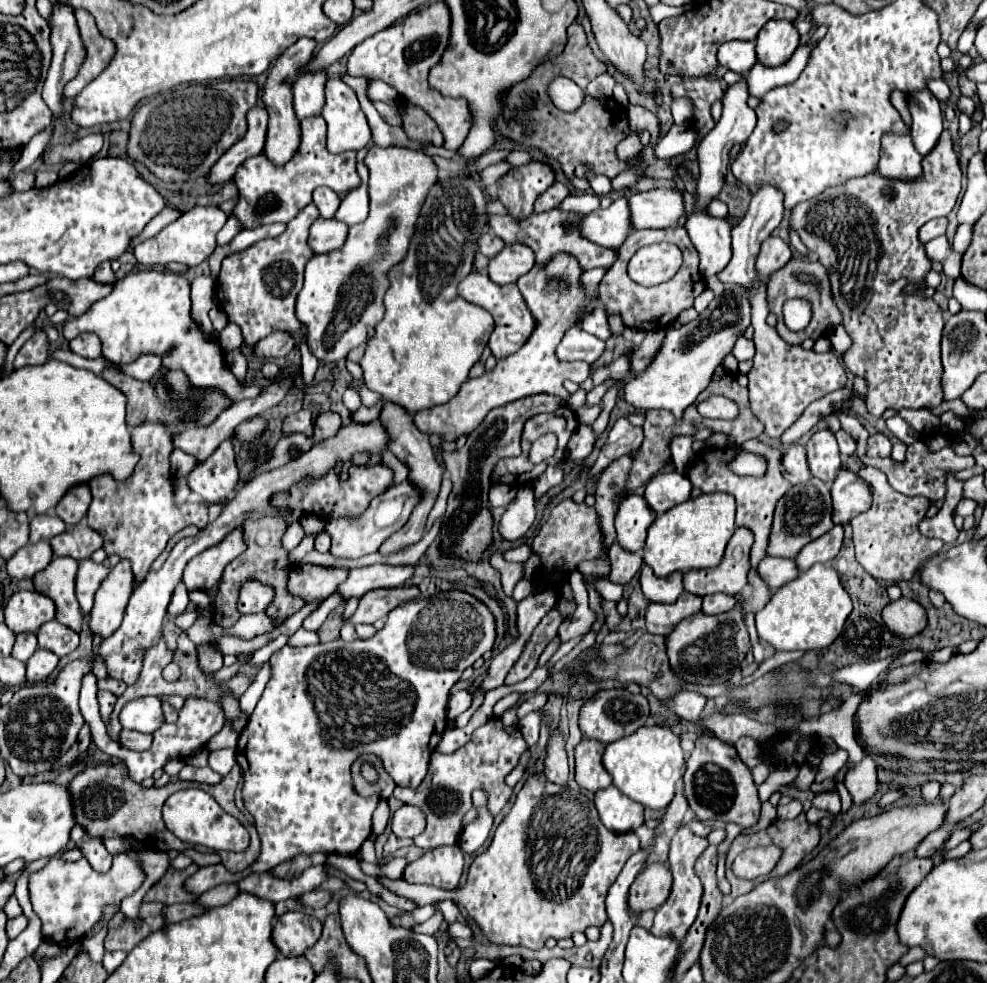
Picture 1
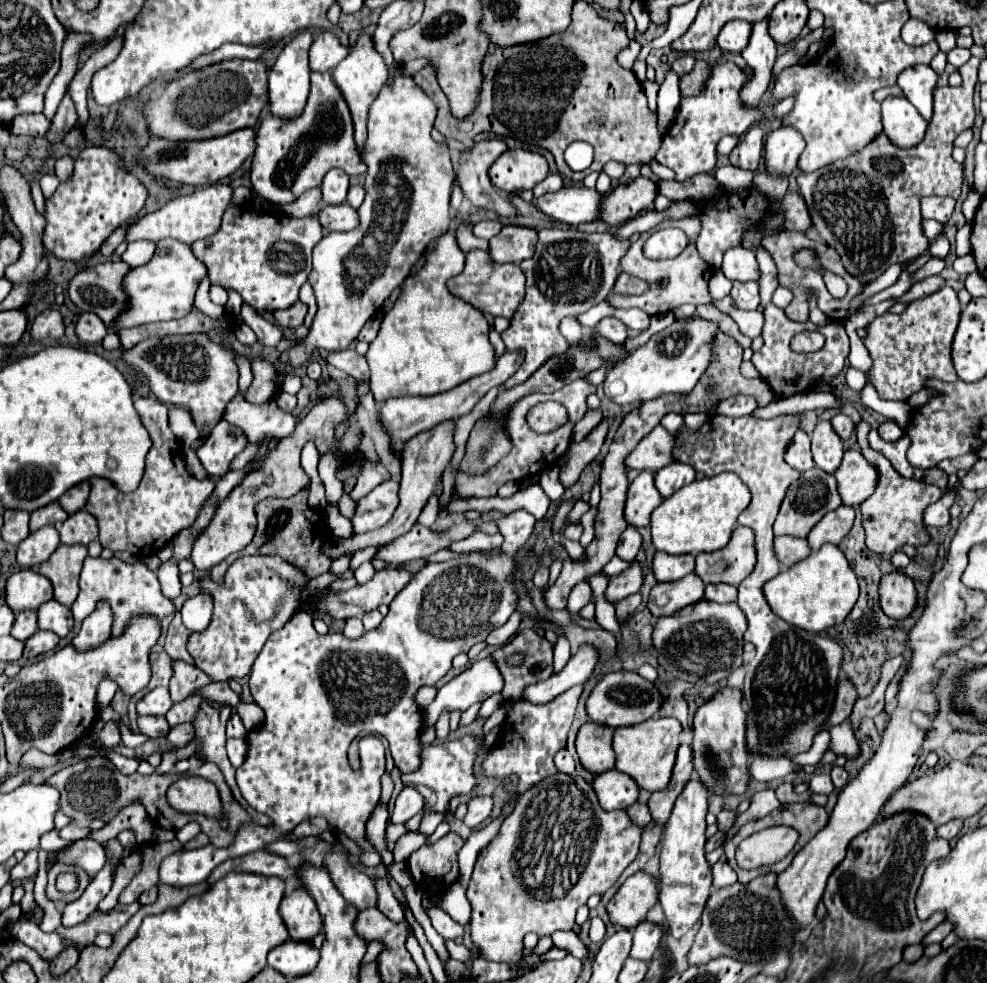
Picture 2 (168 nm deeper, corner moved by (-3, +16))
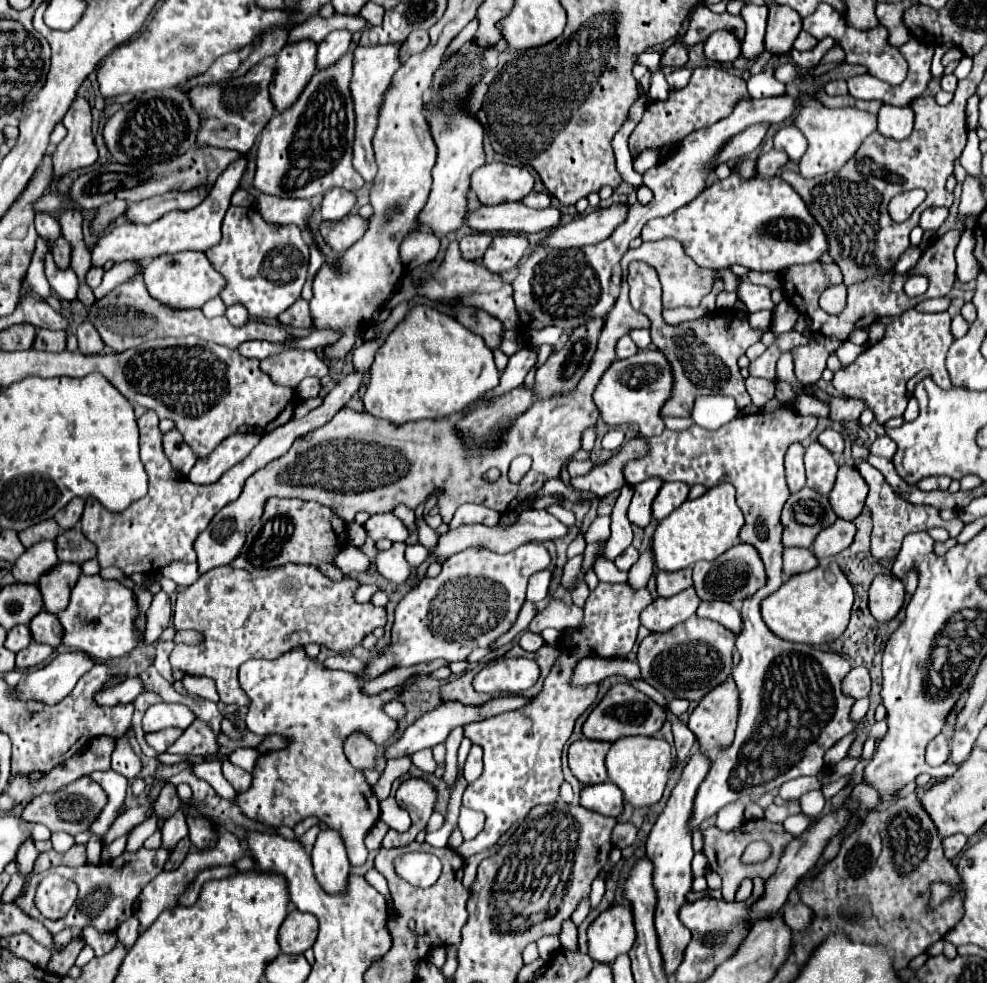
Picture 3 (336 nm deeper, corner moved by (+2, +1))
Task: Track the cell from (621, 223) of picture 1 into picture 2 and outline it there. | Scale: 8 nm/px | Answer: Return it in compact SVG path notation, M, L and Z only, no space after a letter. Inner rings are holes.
M569 186L569 188L561 188L559 192L549 192L545 196L533 198L533 204L545 216L557 222L577 226L599 218L601 200L603 196L597 190Z

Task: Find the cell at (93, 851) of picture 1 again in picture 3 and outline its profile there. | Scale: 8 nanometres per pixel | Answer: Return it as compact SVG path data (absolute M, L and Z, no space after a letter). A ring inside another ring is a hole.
M52 833L52 839L50 841L52 841L54 849L60 851L60 853L68 851L74 845L74 837L72 835L66 835L66 833Z

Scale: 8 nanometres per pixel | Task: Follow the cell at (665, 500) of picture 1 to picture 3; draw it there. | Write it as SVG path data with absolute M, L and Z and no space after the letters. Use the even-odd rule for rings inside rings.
M670 481L670 483L662 483L654 503L652 503L652 515L654 519L662 521L664 517L668 517L674 509L678 509L686 499L688 499L690 487L682 481Z

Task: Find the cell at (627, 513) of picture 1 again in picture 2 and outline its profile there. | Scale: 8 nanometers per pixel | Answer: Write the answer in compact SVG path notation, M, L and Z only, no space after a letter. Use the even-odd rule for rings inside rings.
M643 470L629 486L627 504L625 504L625 520L635 528L647 526L651 512L663 502L661 494L655 488L653 476L655 476L653 472Z

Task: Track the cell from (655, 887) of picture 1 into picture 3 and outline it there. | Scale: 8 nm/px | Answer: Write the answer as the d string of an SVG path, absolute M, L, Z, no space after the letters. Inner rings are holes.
M614 905L604 913L600 913L596 921L588 927L588 955L598 963L612 963L618 955L630 951L634 939L636 939L636 927L630 905Z

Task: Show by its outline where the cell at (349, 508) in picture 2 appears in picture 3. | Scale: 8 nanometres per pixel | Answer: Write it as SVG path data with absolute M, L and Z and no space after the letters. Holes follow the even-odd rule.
M356 521L348 523L348 537L350 537L350 543L356 545L356 547L362 547L364 545L364 539L366 539L366 531L362 525L358 525Z

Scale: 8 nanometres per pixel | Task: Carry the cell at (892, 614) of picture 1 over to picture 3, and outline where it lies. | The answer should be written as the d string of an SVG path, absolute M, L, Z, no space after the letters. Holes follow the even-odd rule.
M878 575L872 581L868 605L876 621L894 619L904 605L904 583L894 575Z

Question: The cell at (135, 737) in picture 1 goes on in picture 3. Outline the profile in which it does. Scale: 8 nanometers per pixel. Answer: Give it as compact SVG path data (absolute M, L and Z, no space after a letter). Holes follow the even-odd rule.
M164 729L164 731L156 731L156 733L146 733L146 743L154 751L164 753L178 739L180 733L182 733L182 729Z

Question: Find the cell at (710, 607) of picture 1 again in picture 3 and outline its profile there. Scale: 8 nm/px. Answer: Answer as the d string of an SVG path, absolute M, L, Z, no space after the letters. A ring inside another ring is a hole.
M702 601L698 607L698 617L704 619L712 619L720 625L724 625L726 629L738 633L742 627L742 619L740 619L740 611L732 605L732 603L722 603L722 601Z

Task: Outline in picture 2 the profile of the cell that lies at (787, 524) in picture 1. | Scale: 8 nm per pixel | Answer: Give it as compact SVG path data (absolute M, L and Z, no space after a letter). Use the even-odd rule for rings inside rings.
M811 468L801 474L797 482L793 482L787 490L787 496L781 504L779 516L775 520L775 536L795 536L795 538L807 538L811 528L831 510L841 506L841 496L837 492L835 476L823 472L821 468Z

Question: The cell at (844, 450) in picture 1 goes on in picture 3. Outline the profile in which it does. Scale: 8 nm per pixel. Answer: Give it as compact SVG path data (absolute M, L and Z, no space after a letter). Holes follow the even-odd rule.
M826 429L826 431L820 433L818 441L820 441L828 451L832 451L834 457L838 457L838 459L842 457L842 449L844 449L844 437L842 437L842 433L838 433L838 431L834 431L834 429Z

